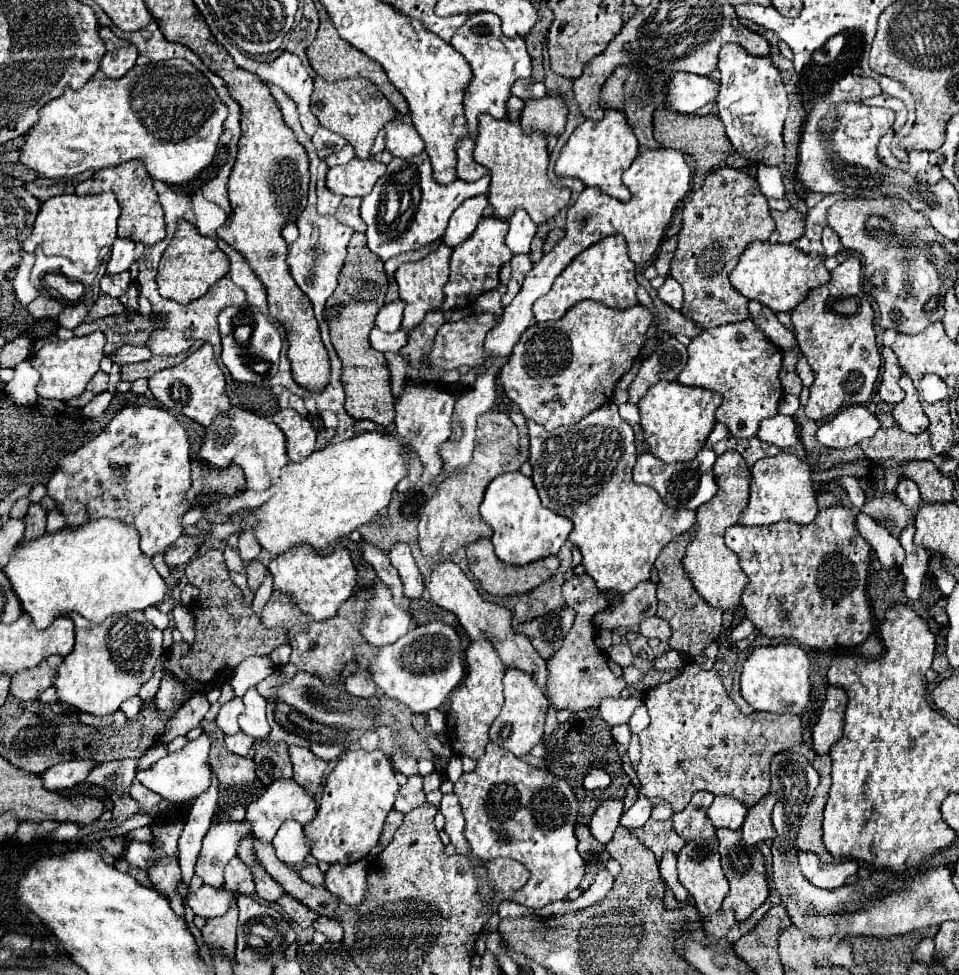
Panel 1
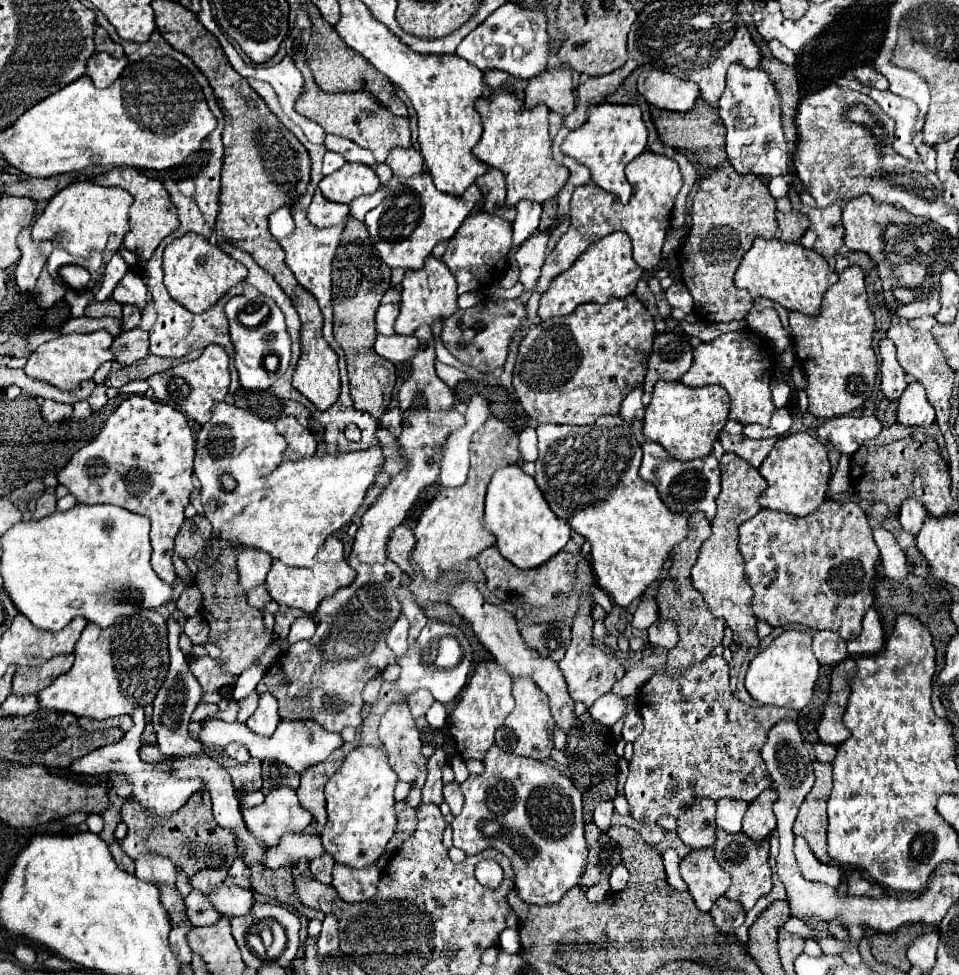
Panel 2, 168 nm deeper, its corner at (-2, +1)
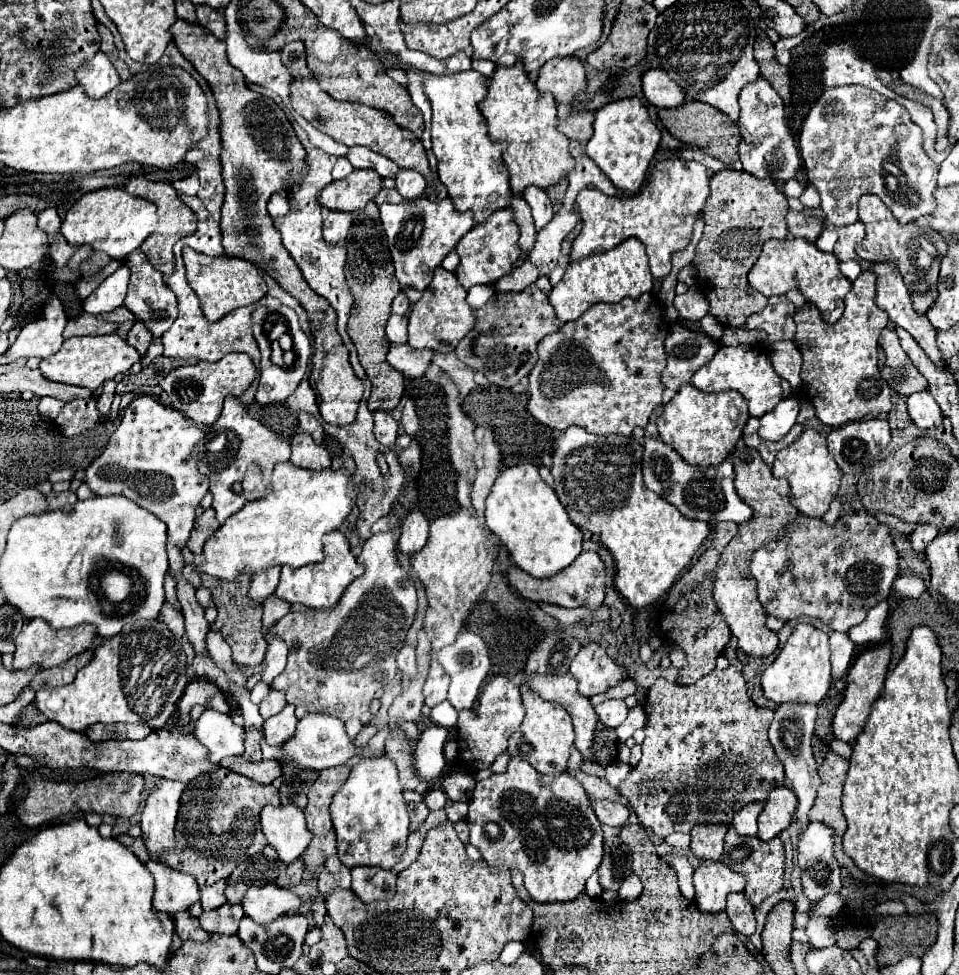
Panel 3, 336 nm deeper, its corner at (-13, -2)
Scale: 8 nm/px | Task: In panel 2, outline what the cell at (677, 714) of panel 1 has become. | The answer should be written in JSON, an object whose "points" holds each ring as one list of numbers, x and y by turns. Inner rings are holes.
{"points":[[710,655,704,663,690,667,676,679,668,679,664,671,654,673,638,691,636,709,644,719,644,731,634,741,634,757,624,785,624,795,630,805,630,815,640,823,656,823,662,815,680,817,690,805,700,799,742,799,752,803,764,789,772,785,766,763,760,755,768,739,768,731,782,719,794,719,796,711,774,705,750,707,738,701,728,687,728,663,724,657]]}

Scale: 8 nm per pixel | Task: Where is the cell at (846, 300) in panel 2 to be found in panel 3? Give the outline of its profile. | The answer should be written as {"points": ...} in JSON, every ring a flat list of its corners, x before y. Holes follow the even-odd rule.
{"points":[[869,270,853,280,853,288,845,296,845,312,835,324,825,324,811,304,795,312,795,344,803,356,803,390,823,424,843,426,851,420,883,416,891,410,891,388,881,378,877,358,877,338,887,320,887,314,875,306,875,274]]}

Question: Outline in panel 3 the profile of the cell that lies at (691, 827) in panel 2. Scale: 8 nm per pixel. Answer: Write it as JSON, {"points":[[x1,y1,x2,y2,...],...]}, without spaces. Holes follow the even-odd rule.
{"points":[[699,824,691,830,691,850,699,860,719,860,727,824]]}

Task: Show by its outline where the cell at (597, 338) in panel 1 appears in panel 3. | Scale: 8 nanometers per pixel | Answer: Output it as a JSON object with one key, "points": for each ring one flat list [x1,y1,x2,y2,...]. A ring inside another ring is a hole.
{"points":[[643,294,641,298,637,300,631,300,631,298,625,298,625,302,619,302,619,304,595,304,591,306,589,310,585,310,581,314,581,318,573,320,573,322,567,322,563,324,557,332,545,336,539,346,537,346,537,364,533,366,531,374,529,374,529,404,527,404,527,410,545,426,549,428,555,428,555,430,563,430,571,424,577,424,581,428,585,428,587,432,591,434,601,434,601,436,607,436,607,434,625,434,629,436,633,432,635,426,647,426,649,422,649,416,651,416,651,410,653,406,659,406,661,404,661,394,663,394,663,384,661,384,661,372,663,372,663,366,665,366,665,348,663,348,663,342,667,338,667,324,663,322,661,318,661,308,659,308,659,302,651,296,651,294]]}

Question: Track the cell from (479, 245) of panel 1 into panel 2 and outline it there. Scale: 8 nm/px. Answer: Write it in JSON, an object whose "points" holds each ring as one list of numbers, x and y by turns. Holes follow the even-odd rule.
{"points":[[480,211,476,215,466,217,464,223,456,229,456,235,448,241,442,261,456,277,458,293,480,291,502,273,502,269,506,267,510,247,512,247,512,225,500,217]]}

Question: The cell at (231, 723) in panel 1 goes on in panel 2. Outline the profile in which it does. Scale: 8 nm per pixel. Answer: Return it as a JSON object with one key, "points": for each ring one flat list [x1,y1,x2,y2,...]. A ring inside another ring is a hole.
{"points":[[252,691,246,699,242,699,242,701,238,701,240,703,240,711,238,711,238,721,240,723,246,723,246,719,256,711,256,707,258,707,258,693,256,691]]}

